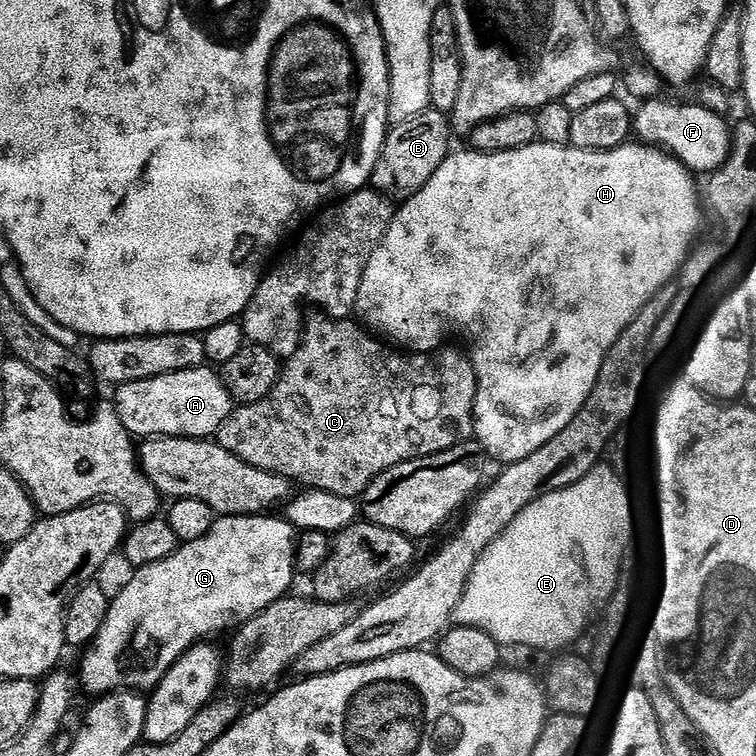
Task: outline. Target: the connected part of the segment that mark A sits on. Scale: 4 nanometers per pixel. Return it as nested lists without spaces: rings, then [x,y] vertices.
[[[208,366],[121,384],[115,392],[116,413],[133,438],[184,436],[187,440],[207,440],[219,433],[234,411],[232,395],[224,385],[221,373]]]

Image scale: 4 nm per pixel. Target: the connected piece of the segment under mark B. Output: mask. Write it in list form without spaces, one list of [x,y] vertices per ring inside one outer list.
[[[433,108],[416,115],[414,119],[399,121],[389,129],[384,140],[383,150],[371,178],[373,187],[389,199],[398,202],[408,200],[424,188],[451,153],[450,134],[452,135],[452,127],[449,117]]]

